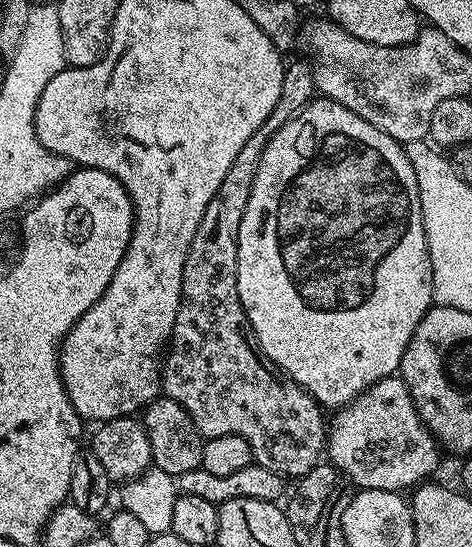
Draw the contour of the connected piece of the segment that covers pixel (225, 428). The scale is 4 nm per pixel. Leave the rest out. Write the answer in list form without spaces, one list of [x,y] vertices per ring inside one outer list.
[[[305,58],[303,59],[285,64],[286,72],[284,81],[280,84],[280,98],[276,100],[272,113],[268,113],[268,121],[264,121],[264,125],[260,125],[260,129],[256,129],[256,133],[248,137],[244,149],[236,153],[232,169],[228,169],[224,181],[220,181],[220,189],[216,189],[216,197],[208,201],[208,209],[204,209],[204,217],[200,217],[196,237],[192,237],[192,245],[184,261],[182,296],[176,313],[176,325],[170,334],[168,350],[162,364],[162,391],[165,398],[184,405],[188,417],[192,417],[203,440],[229,435],[244,437],[244,441],[248,441],[252,449],[254,462],[283,477],[307,475],[313,467],[323,462],[328,423],[325,418],[322,420],[324,408],[299,383],[287,379],[258,348],[258,340],[251,332],[244,305],[240,305],[238,234],[244,209],[248,205],[248,197],[252,197],[252,181],[256,181],[256,169],[260,165],[260,157],[268,141],[315,98],[314,69]]]

